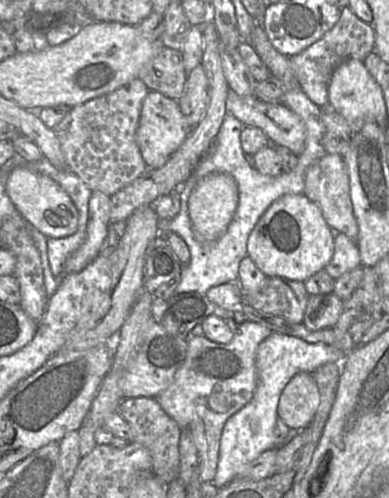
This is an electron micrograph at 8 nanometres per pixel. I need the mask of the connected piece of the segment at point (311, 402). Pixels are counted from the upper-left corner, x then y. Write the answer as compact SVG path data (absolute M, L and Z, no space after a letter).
M299 372L284 387L278 417L290 429L305 429L312 421L320 403L318 387L311 373Z

